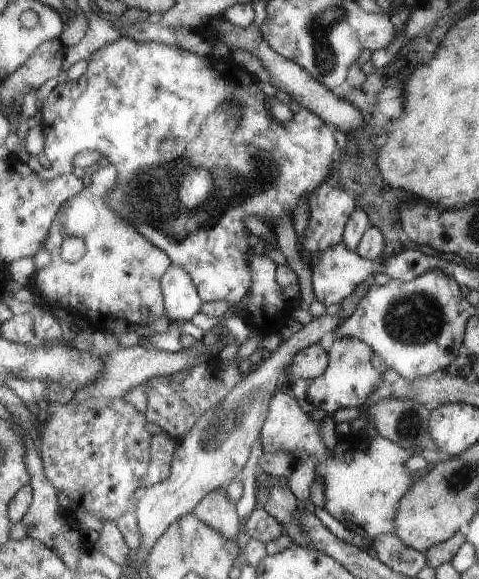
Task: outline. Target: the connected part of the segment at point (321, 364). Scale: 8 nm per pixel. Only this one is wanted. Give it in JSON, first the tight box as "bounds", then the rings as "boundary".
{"bounds":[286,342,327,381],"boundary":[[[318,342],[303,347],[291,358],[286,375],[295,381],[318,377],[327,366],[327,351],[324,351]]]}

